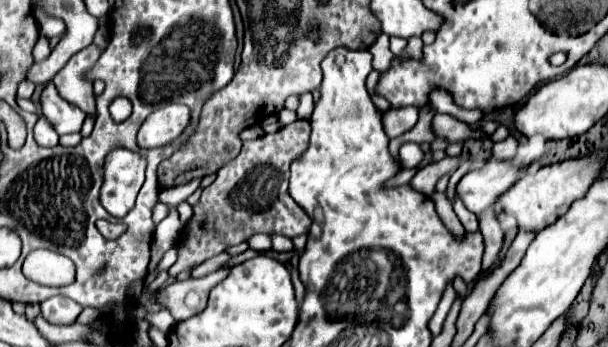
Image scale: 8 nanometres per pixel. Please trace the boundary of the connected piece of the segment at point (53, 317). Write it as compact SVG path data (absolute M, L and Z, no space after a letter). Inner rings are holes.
M64 295L50 297L40 303L42 317L52 325L72 325L80 315L82 307Z

